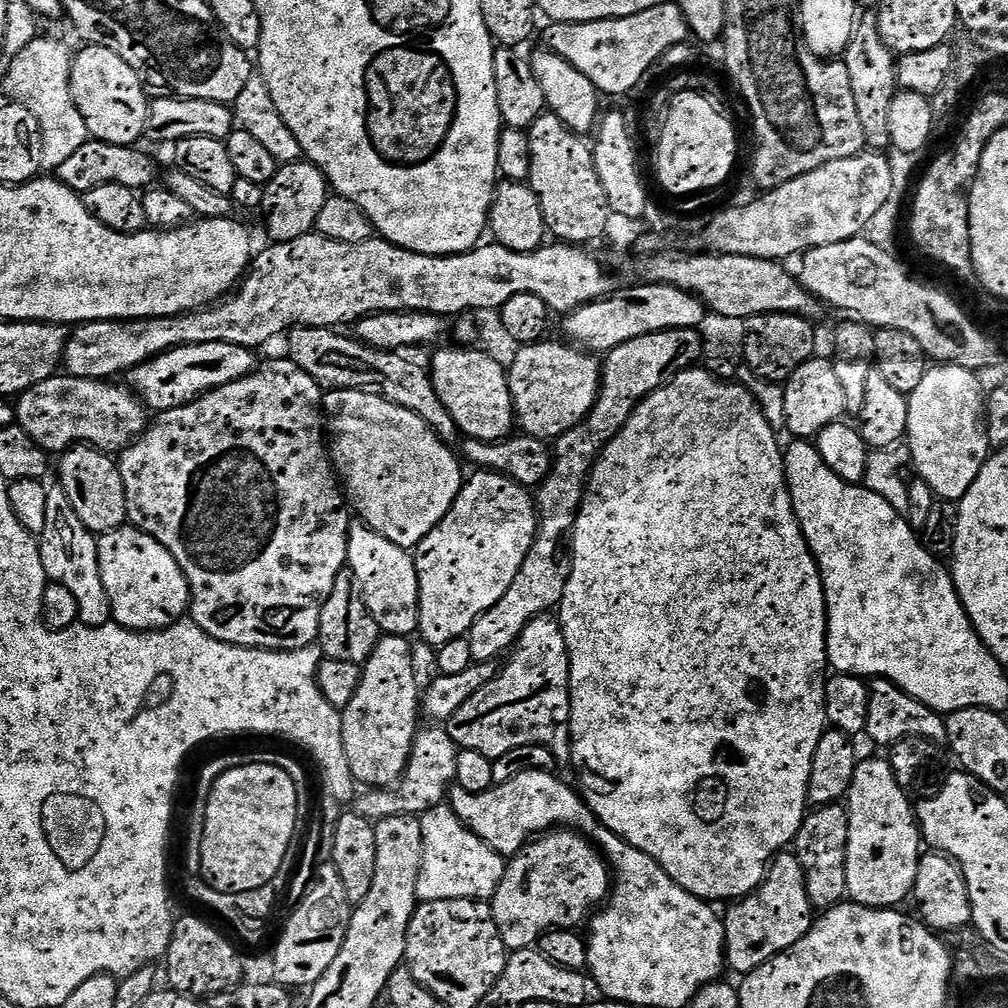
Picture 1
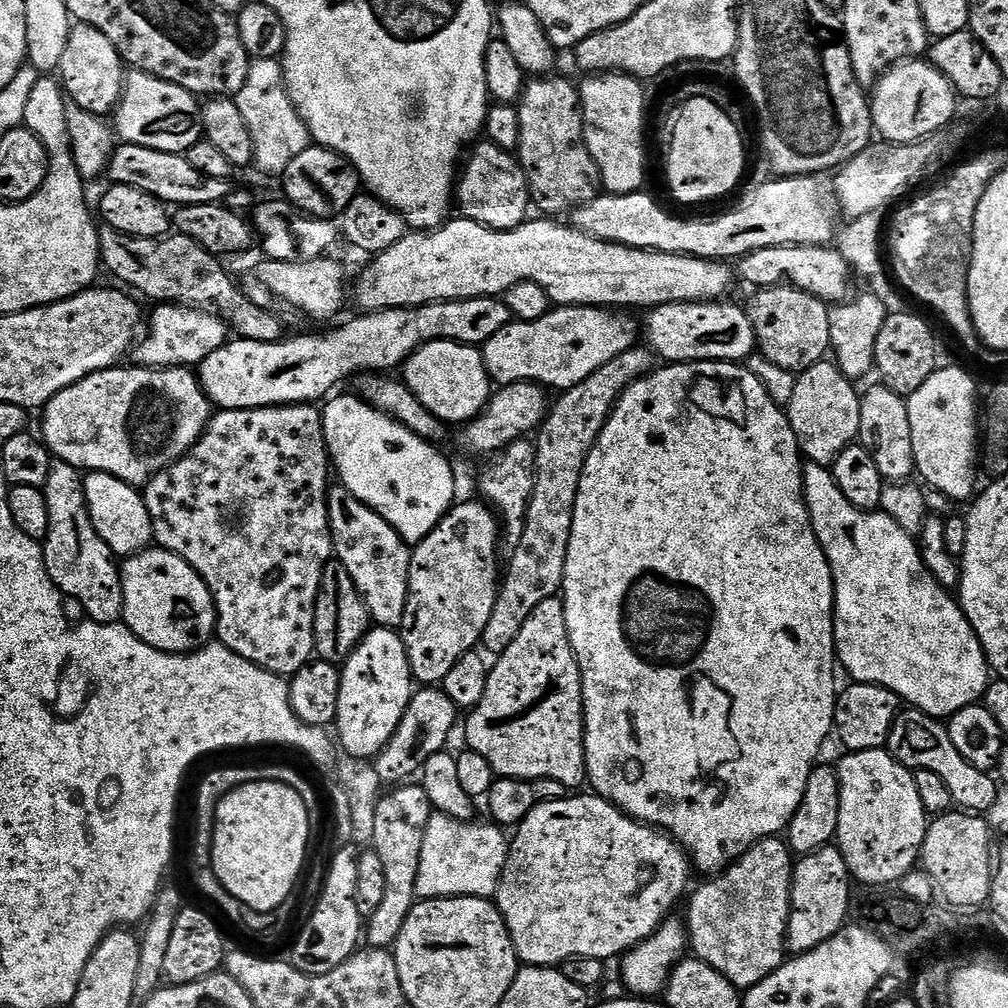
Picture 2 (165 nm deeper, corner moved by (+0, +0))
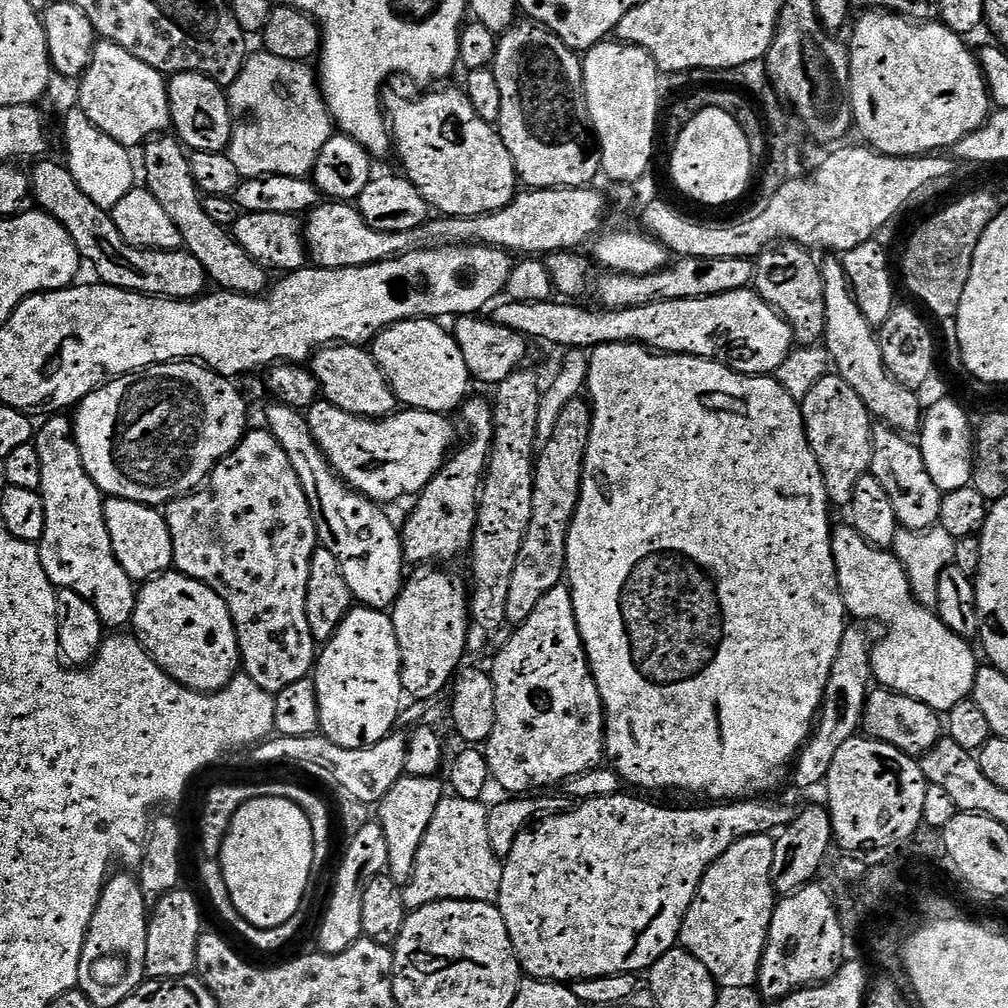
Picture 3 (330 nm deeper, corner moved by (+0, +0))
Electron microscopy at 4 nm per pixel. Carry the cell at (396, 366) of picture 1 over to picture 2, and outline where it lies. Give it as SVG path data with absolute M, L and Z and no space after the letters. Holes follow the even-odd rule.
M104 226L99 229L100 262L112 276L117 276L129 289L137 288L152 302L187 304L190 308L203 308L220 317L239 339L250 342L279 344L286 336L286 325L275 311L254 306L246 298L243 287L232 281L217 257L211 256L194 238L169 234L158 240L123 236Z

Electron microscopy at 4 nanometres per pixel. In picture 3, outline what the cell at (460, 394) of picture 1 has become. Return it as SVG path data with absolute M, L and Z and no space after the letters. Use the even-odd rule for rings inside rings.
M417 318L414 320L400 320L378 333L376 339L371 341L370 351L376 360L376 365L388 380L394 390L397 401L408 408L421 408L427 412L443 412L452 414L465 403L469 395L468 384L470 377L466 358L462 358L462 350L458 350L458 342L447 327L439 328L437 321L432 318Z

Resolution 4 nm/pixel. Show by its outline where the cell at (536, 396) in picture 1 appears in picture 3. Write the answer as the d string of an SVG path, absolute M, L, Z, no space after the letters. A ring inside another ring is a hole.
M320 398L307 409L306 415L318 446L340 479L381 506L423 492L458 444L456 428L443 412L408 408L383 416L381 420L367 420L346 414L346 410L338 410L338 406Z

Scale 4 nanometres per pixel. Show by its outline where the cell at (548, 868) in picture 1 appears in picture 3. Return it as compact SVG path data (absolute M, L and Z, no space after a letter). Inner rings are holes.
M617 794L615 796L593 796L591 800L585 800L577 803L576 809L573 812L560 812L557 816L548 814L539 822L533 823L531 826L524 829L518 834L518 838L514 842L514 846L510 850L508 859L503 861L504 869L502 870L502 886L500 887L500 898L498 907L502 918L506 922L506 930L510 934L510 942L516 951L516 957L520 963L523 975L534 980L555 980L557 982L571 982L573 980L585 980L586 978L598 978L599 976L609 976L610 974L622 974L623 972L630 972L633 974L643 973L645 970L652 967L654 962L658 962L658 958L662 958L662 954L666 954L671 948L677 947L680 938L680 927L684 921L684 916L688 913L689 906L692 905L692 899L696 896L698 886L704 877L704 871L708 869L719 856L726 854L726 850L730 850L730 846L734 846L734 842L738 842L747 836L767 836L775 833L777 830L782 830L786 827L794 815L794 808L788 804L775 804L774 801L768 800L772 798L749 798L739 802L716 802L711 806L712 808L663 808L660 804L651 804L648 800L639 800L636 796L624 796L625 794Z

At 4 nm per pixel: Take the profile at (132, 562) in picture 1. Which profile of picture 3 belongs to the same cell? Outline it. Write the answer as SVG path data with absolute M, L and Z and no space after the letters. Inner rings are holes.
M162 572L139 585L131 627L153 662L170 678L196 692L225 688L241 667L236 627L226 602L210 586L181 572Z

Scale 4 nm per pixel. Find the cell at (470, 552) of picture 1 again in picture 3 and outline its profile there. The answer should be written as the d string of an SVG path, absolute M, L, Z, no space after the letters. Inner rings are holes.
M416 566L407 573L400 596L390 609L400 647L405 693L416 700L432 700L451 685L468 648L469 593L440 566Z

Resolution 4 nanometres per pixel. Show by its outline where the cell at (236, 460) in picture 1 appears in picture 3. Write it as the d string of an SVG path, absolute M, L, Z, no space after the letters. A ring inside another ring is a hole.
M267 430L252 431L245 431L240 445L216 465L216 468L208 475L207 481L201 484L196 491L190 492L186 496L179 496L177 500L169 500L163 509L163 514L172 539L172 562L175 571L210 586L210 590L214 590L214 594L218 594L218 598L222 598L222 602L226 602L226 610L230 610L230 618L236 627L236 641L240 647L243 675L258 682L258 686L262 686L262 690L275 694L286 690L286 686L290 686L293 682L305 679L313 671L316 663L318 642L310 634L310 622L306 618L306 586L310 578L310 562L313 554L316 553L318 541L310 502L306 498L306 490L302 490L302 482L298 482L298 474L294 474L294 466L290 466L290 458L286 458L286 450L282 450L282 446L278 446L278 442L272 437L271 432Z

